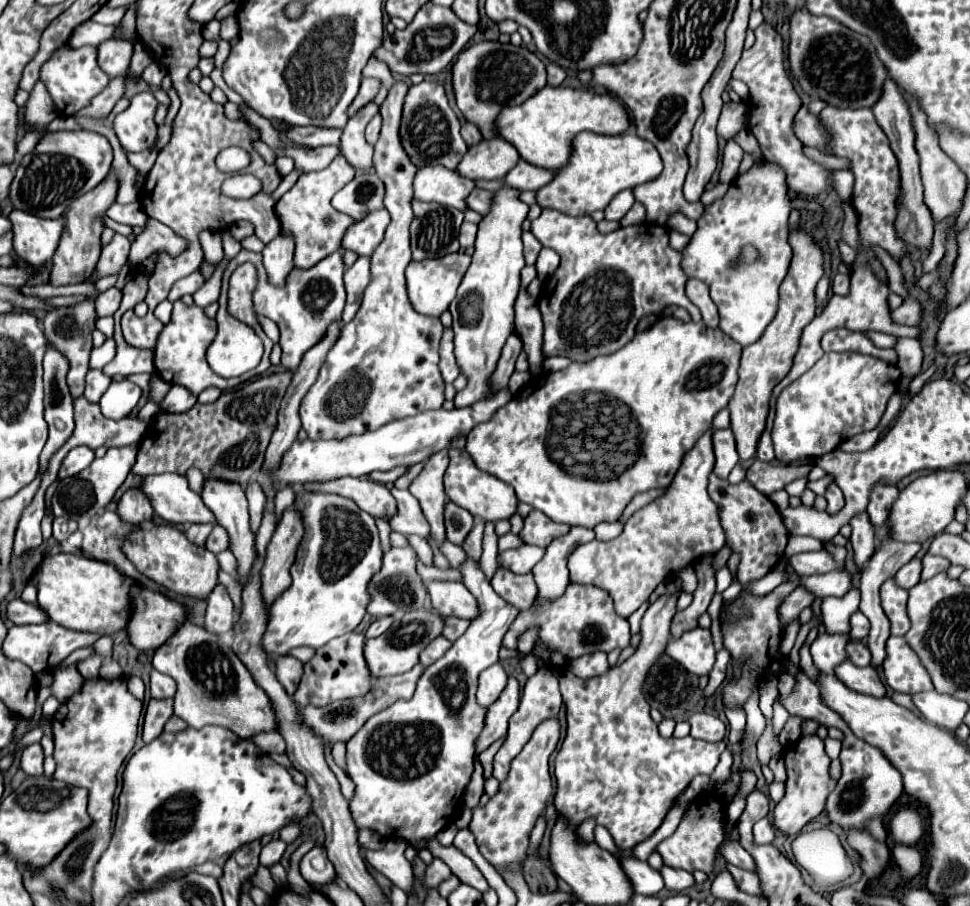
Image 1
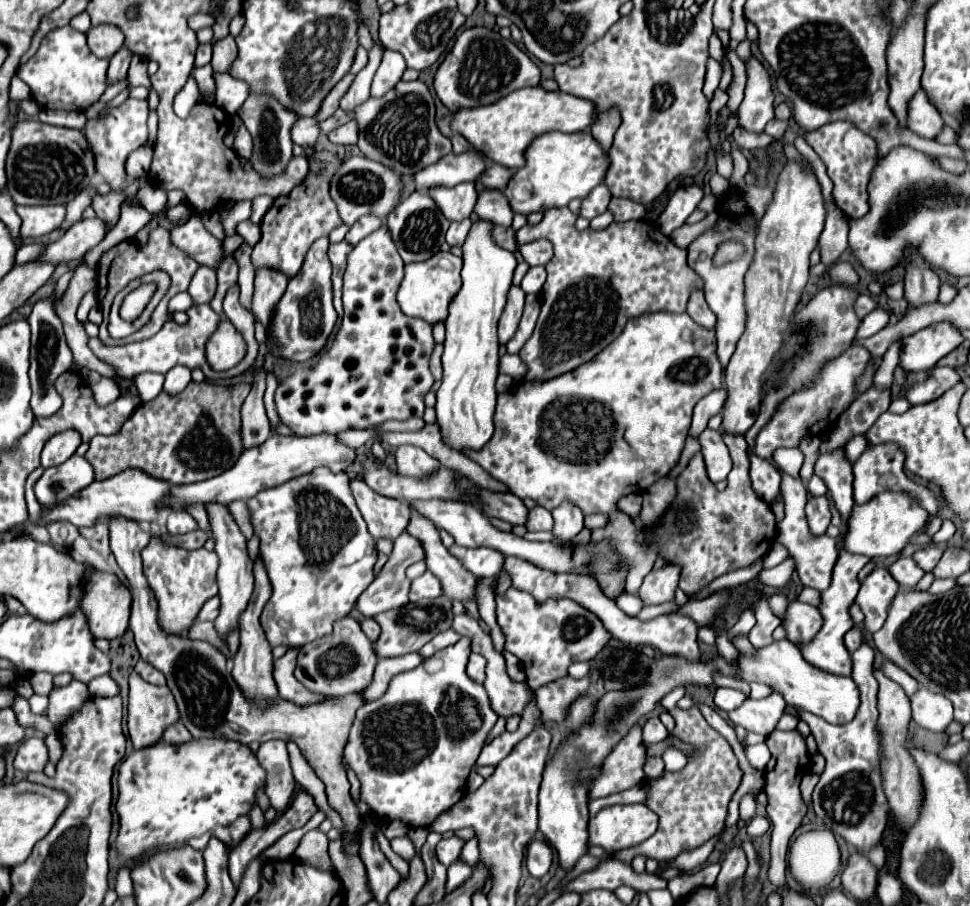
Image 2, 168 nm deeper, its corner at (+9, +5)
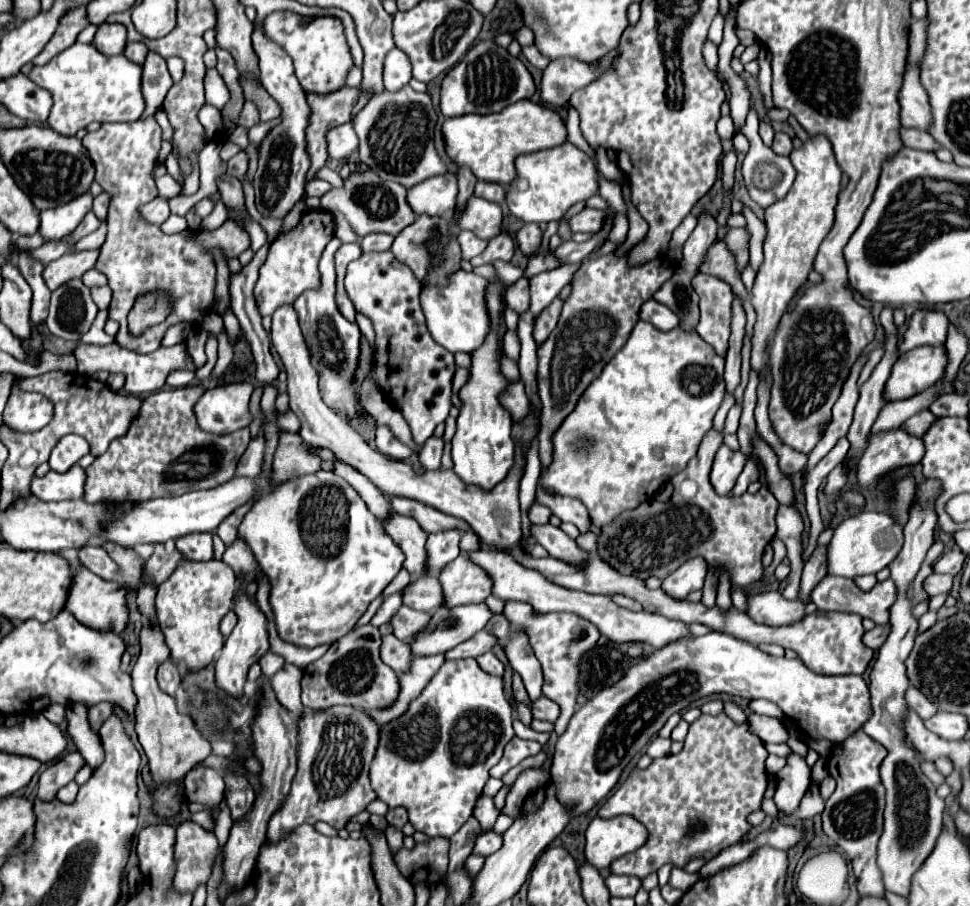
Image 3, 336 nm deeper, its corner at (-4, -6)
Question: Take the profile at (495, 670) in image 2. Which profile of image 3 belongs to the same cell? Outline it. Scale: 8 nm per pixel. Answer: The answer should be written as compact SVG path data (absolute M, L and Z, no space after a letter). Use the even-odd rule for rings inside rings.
M541 696L541 700L533 702L533 718L537 718L537 720L555 722L557 716L559 716L559 712L561 712L559 706L553 700L545 698L545 696Z

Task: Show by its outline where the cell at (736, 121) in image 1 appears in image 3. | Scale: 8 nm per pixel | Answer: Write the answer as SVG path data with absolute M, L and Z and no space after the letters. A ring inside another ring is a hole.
M715 242L711 248L709 248L709 256L705 258L705 268L701 268L705 274L711 274L715 278L721 278L725 282L733 284L737 280L741 280L741 276L737 274L735 270L735 258L731 256L731 252L727 250L725 242Z

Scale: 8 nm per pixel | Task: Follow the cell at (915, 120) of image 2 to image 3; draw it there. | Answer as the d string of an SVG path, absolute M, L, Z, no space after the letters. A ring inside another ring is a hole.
M907 60L903 72L903 84L899 88L899 106L901 106L901 124L905 128L929 128L929 98L923 92L919 82L919 68Z

